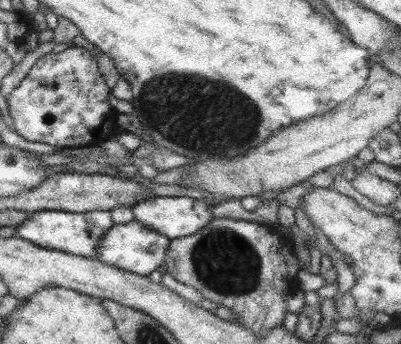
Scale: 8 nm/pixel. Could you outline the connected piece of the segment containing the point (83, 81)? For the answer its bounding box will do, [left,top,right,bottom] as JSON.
[8,48,117,149]

